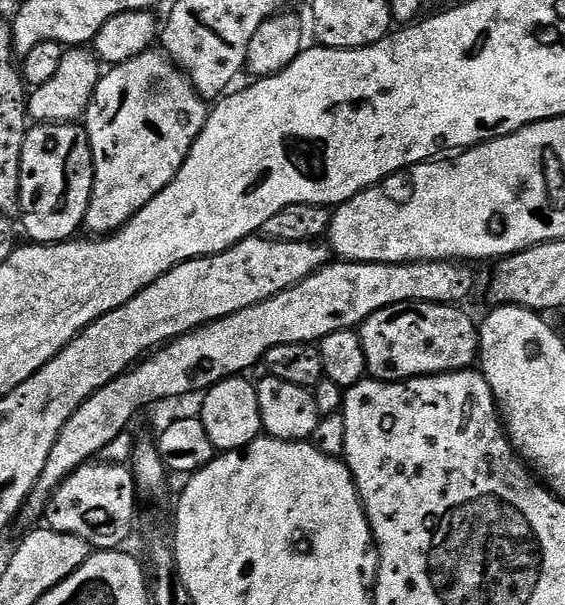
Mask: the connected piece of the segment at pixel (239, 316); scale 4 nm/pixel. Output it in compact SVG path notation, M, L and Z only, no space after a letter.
M431 260L421 264L330 262L295 288L284 290L256 306L248 306L248 310L213 320L187 336L171 340L147 355L129 372L117 376L108 382L108 386L92 394L92 398L85 400L76 414L68 418L52 446L52 454L48 454L48 462L36 486L22 507L21 523L37 525L45 517L54 491L77 468L91 463L101 454L112 438L127 431L131 427L130 419L141 408L170 400L173 396L186 396L193 390L194 384L201 390L208 390L222 380L242 376L257 360L258 363L265 361L266 352L272 350L272 346L314 344L333 332L357 329L372 314L393 304L461 305L461 300L468 299L474 292L474 272L470 268L473 267L448 260Z

